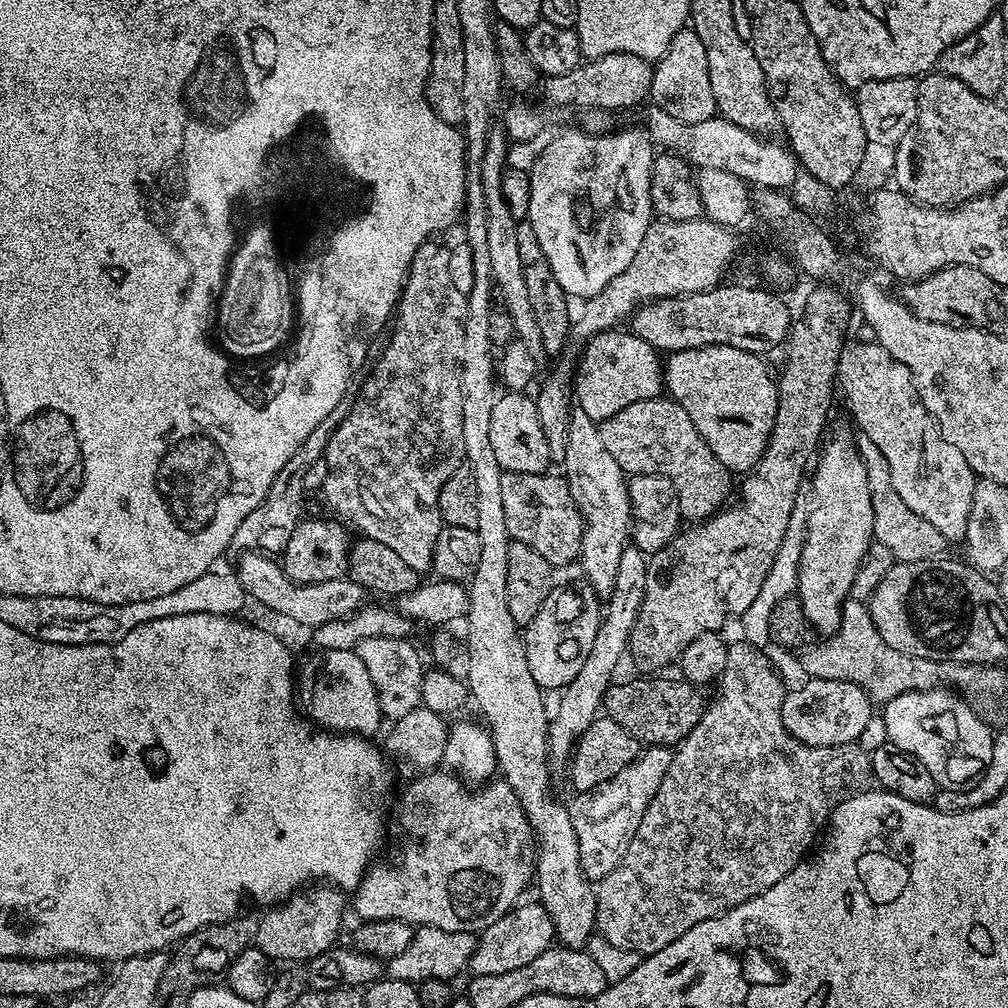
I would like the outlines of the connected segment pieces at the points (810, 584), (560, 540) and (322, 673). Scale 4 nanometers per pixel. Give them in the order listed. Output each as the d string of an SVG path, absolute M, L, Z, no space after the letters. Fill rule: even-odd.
M851 435L830 436L823 441L810 476L816 505L806 512L804 545L796 583L802 610L806 610L806 618L813 629L817 633L824 632L820 634L831 634L840 629L842 610L852 591L854 574L858 574L860 563L874 540L874 506L870 502L870 482L866 478L866 466L860 451Z
M502 471L502 510L506 512L506 530L512 540L522 542L530 546L530 550L542 554L546 562L553 566L568 564L577 559L582 546L582 534L584 533L584 519L578 510L574 498L568 489L568 483L563 475L552 476L548 472L538 474L522 474L521 472Z
M350 648L324 652L322 658L324 660L308 660L298 668L298 700L307 719L330 732L371 737L371 732L379 730L382 717L378 690L374 690L374 681L362 658Z

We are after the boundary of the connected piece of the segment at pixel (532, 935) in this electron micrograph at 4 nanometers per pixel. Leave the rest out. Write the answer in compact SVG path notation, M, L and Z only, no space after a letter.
M539 902L524 903L517 903L514 910L505 914L504 917L498 918L496 922L486 926L479 933L470 965L472 976L506 974L510 970L518 970L521 966L534 962L534 958L538 958L538 954L553 947L556 931L550 914Z

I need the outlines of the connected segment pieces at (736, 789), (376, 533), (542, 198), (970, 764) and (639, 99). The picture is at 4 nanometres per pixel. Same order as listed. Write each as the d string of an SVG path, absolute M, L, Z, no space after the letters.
M737 638L728 644L726 670L718 679L720 693L717 694L716 701L713 704L711 701L705 707L698 726L694 726L694 730L690 730L688 737L681 740L673 751L670 770L666 770L662 786L658 786L658 794L654 794L654 798L648 803L646 814L642 814L642 822L638 822L638 834L634 834L630 850L626 850L626 854L622 854L622 862L618 862L618 866L610 870L610 874L606 874L606 878L595 885L596 932L604 935L606 943L613 944L624 952L640 952L639 954L657 952L662 950L662 946L670 946L674 938L682 938L682 934L686 934L690 926L698 926L698 922L706 922L710 918L721 916L726 910L742 906L742 902L750 902L750 898L762 894L762 890L770 890L774 882L786 878L786 874L790 874L790 870L794 870L794 866L798 866L800 861L809 855L810 849L817 843L818 837L831 820L832 811L843 800L856 792L865 791L873 783L871 755L856 748L860 746L855 743L835 744L832 748L823 748L810 746L788 733L782 722L782 702L786 695L786 687L784 688L779 674L772 669L771 662L764 654L766 654L764 648L756 648L743 638Z
M435 243L420 244L409 262L408 276L390 324L392 337L323 454L328 473L322 497L337 512L333 513L341 521L353 520L367 539L390 546L398 558L406 561L406 566L414 566L421 574L431 569L432 551L440 536L440 491L446 478L464 464L460 359L468 298L450 282L449 249Z
M624 128L621 132L613 130L583 130L584 132L564 132L556 136L540 152L540 157L533 162L528 172L530 178L530 210L527 220L534 226L534 234L546 254L546 262L550 262L550 270L554 270L554 278L558 278L558 286L567 292L569 297L587 298L598 294L610 278L618 278L630 262L634 262L634 254L638 254L638 246L642 246L642 238L646 238L646 230L654 219L654 189L652 187L652 162L654 145L643 131L636 128Z
M941 686L898 694L898 698L883 705L882 712L887 743L917 756L941 789L967 788L987 770L992 757L993 729L955 691Z
M606 54L597 60L581 62L566 74L549 76L543 81L544 100L552 108L588 108L613 110L632 108L649 99L652 91L653 65L634 54Z

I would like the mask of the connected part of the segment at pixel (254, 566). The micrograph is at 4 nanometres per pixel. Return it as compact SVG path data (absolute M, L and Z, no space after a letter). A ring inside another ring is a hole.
M246 552L239 557L240 560L234 568L234 574L242 586L245 597L257 600L300 624L305 624L308 630L322 626L331 620L345 620L366 604L366 593L358 582L347 579L344 576L334 578L330 582L314 582L313 584L295 584L284 573L283 567L276 564L271 555L263 552Z

